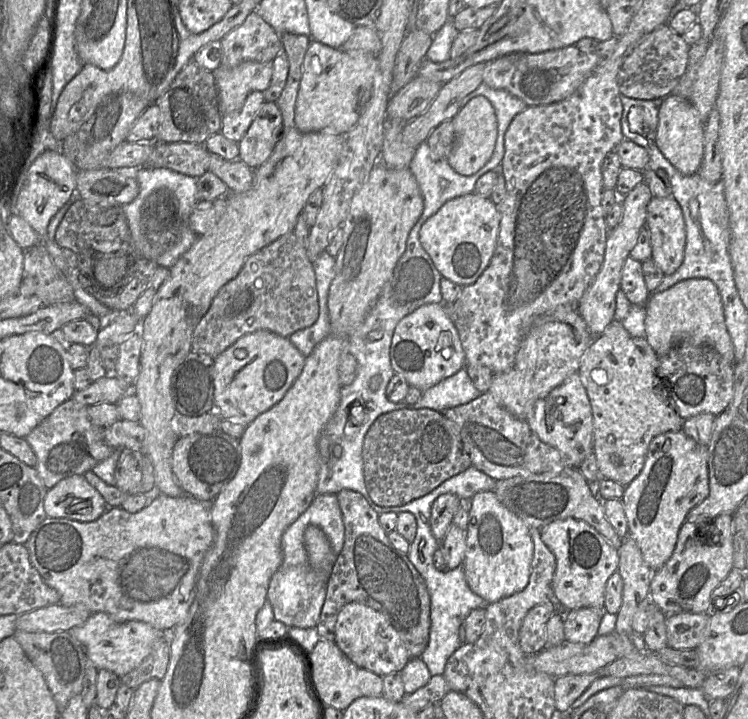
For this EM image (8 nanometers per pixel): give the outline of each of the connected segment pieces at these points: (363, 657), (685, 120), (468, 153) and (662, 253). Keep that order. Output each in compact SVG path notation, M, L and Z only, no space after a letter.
M358 602L348 603L340 610L334 642L356 666L382 677L400 673L411 659L398 632L387 618L372 607Z
M670 94L659 109L657 147L665 158L682 174L697 173L704 154L704 123L695 107L686 99Z
M479 95L462 106L453 123L456 140L448 162L457 173L473 175L490 160L494 152L498 137L496 110L487 97Z
M672 195L651 198L646 227L650 233L651 259L664 275L673 274L684 259L686 233L682 209Z

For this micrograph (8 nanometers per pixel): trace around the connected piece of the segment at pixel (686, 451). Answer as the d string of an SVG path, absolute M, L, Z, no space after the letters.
M682 430L669 431L654 437L648 446L641 472L625 486L621 498L628 524L628 536L636 542L644 561L652 571L659 570L671 557L686 515L708 495L707 446L688 437Z

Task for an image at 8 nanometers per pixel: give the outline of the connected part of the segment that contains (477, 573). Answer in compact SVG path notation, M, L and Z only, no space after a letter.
M482 491L471 498L464 559L469 588L491 604L522 591L529 583L534 543L530 528L507 509L493 491Z

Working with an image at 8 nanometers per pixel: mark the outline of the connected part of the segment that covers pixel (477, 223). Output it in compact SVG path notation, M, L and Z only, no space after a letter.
M473 192L448 200L429 217L421 227L420 242L442 277L465 286L474 283L489 265L500 222L498 206L492 199Z

